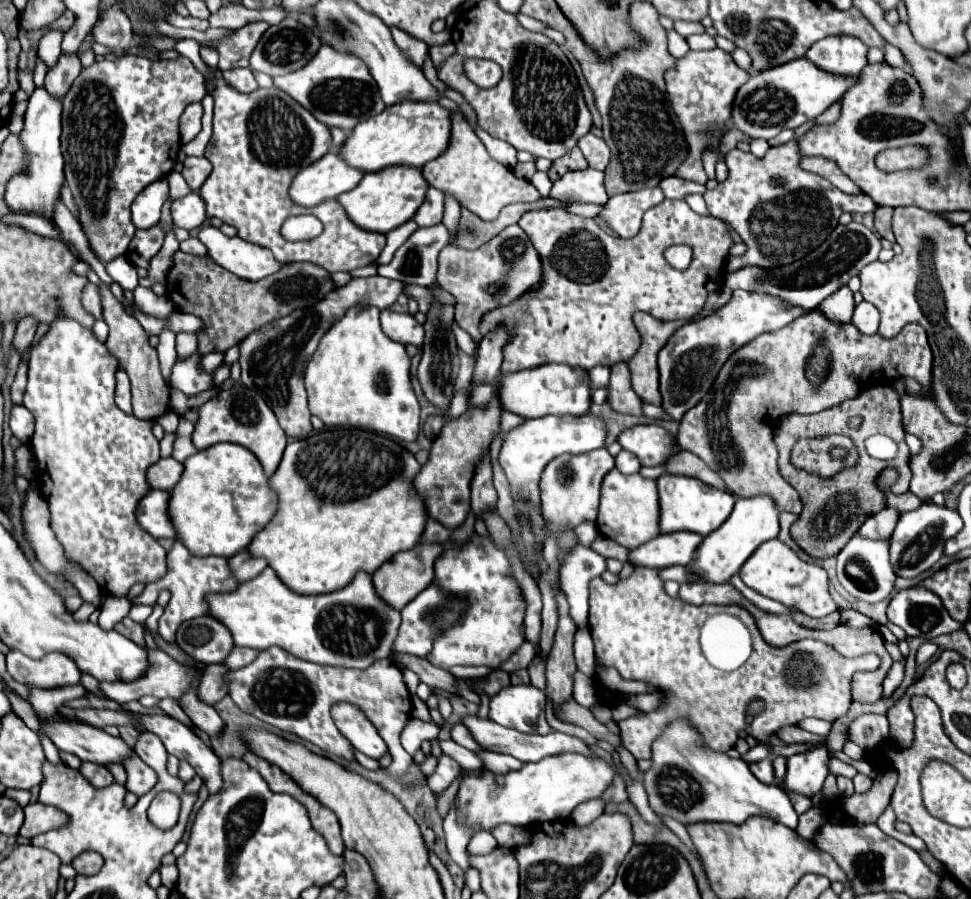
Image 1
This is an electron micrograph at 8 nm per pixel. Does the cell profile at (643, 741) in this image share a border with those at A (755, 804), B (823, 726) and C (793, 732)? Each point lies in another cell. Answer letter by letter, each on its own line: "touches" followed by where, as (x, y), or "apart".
A: touches (696, 731)
B: touches (816, 718)
C: touches (785, 726)

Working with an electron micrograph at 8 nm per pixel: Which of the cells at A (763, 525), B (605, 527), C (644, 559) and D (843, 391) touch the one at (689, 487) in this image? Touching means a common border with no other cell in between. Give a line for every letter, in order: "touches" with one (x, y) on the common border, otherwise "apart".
A: touches (723, 521)
B: touches (659, 506)
C: touches (684, 530)
D: touches (704, 482)

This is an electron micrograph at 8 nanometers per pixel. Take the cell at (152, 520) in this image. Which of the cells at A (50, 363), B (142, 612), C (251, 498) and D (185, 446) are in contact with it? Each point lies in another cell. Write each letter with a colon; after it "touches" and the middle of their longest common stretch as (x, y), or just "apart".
A: touches (139, 521)
B: apart
C: touches (171, 515)
D: apart

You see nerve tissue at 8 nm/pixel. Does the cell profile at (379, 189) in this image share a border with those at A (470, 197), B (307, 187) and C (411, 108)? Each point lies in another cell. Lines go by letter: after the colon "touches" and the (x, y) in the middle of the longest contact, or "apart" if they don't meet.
A: touches (424, 177)
B: touches (354, 188)
C: touches (395, 165)

